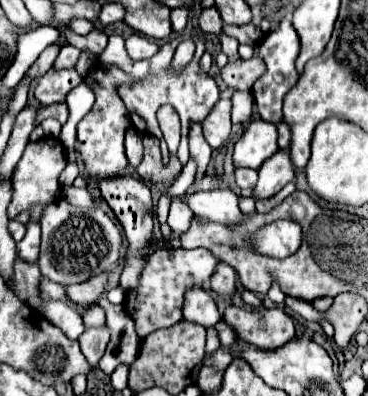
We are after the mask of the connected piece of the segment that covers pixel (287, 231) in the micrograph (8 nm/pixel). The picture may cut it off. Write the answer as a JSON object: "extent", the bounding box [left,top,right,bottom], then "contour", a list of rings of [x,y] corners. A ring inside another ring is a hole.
{"extent":[251,221,301,257],"contour":[[[275,221],[251,237],[251,247],[269,257],[289,257],[301,245],[301,227],[293,221]]]}

